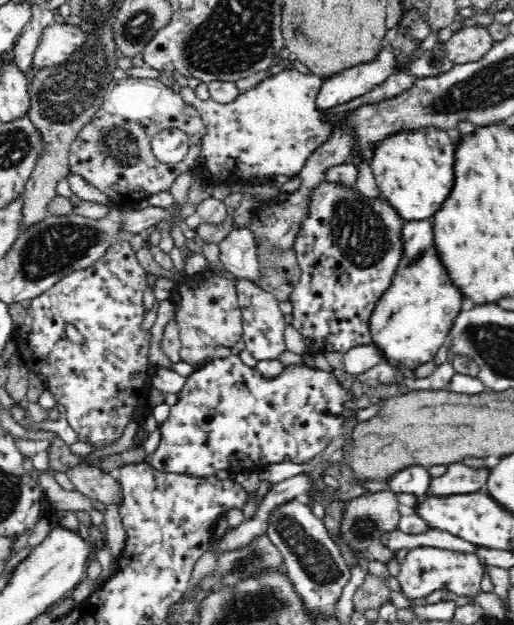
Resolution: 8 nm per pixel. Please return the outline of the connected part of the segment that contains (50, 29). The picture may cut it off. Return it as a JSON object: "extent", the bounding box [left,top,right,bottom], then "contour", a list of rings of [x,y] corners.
{"extent":[32,25,84,69],"contour":[[[47,25],[38,38],[32,54],[32,68],[42,69],[63,62],[84,41],[84,34],[75,25]]]}

